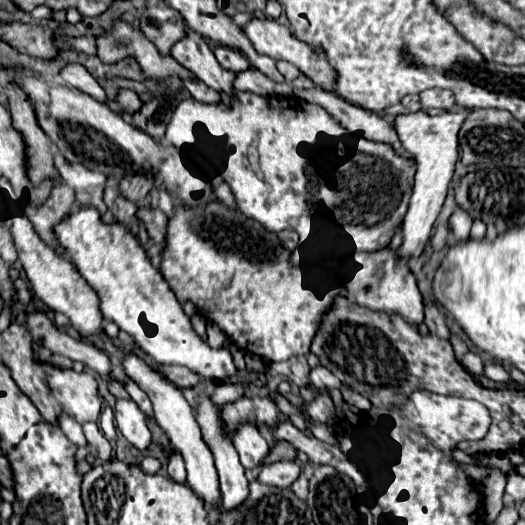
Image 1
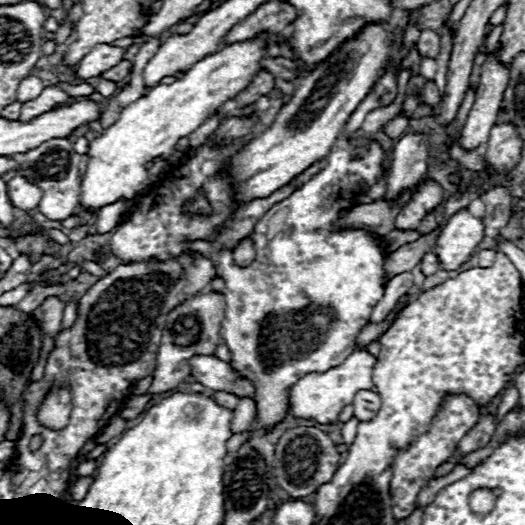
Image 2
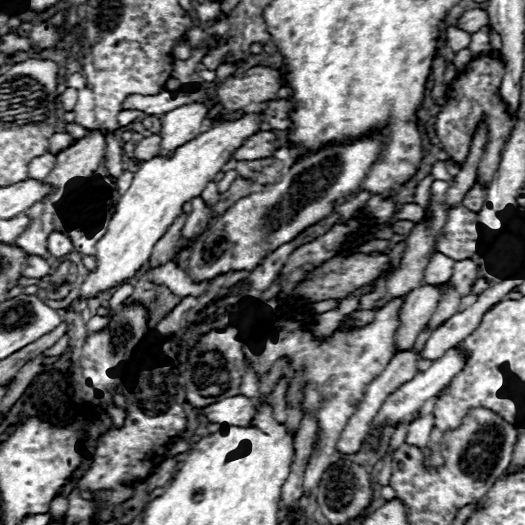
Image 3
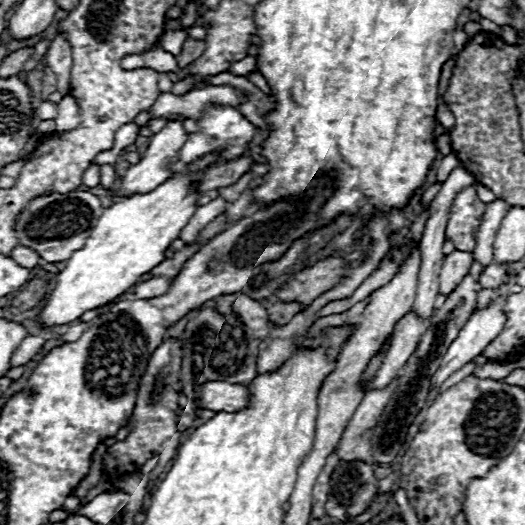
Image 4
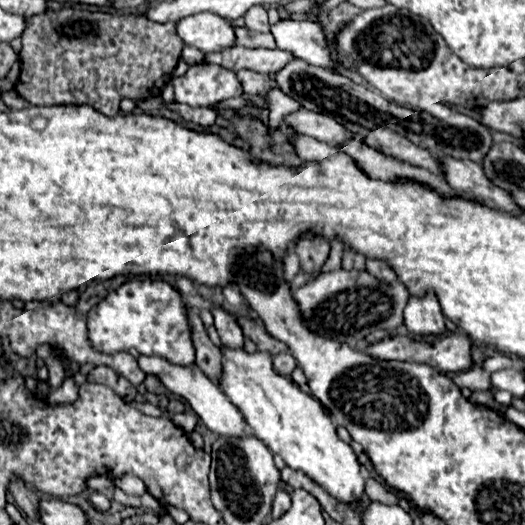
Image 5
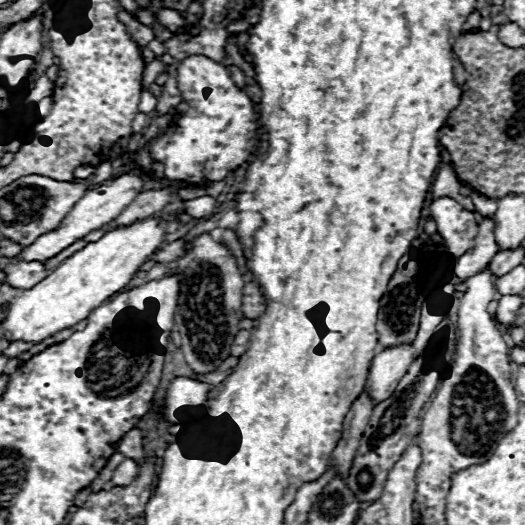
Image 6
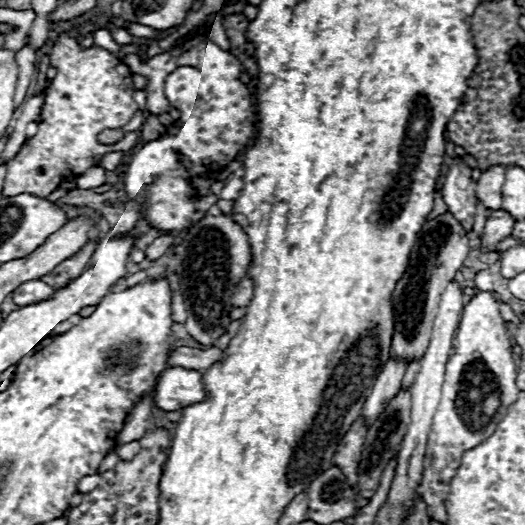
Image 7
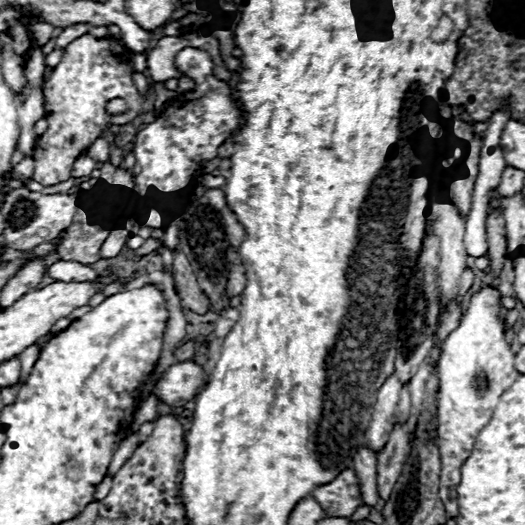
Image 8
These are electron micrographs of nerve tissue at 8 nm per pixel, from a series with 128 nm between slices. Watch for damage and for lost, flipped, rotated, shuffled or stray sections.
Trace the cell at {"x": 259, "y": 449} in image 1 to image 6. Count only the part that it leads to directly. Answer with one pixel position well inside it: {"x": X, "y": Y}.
{"x": 9, "y": 249}

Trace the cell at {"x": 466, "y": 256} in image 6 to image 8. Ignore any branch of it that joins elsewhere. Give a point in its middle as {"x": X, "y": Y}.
{"x": 513, "y": 181}

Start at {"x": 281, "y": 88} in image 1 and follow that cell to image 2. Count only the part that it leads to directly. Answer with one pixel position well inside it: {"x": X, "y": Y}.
{"x": 430, "y": 194}

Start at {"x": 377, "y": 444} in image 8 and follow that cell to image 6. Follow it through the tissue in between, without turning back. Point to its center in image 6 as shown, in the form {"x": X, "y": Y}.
{"x": 386, "y": 370}

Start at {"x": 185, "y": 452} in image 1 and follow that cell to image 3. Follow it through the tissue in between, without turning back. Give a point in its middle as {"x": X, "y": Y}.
{"x": 4, "y": 202}

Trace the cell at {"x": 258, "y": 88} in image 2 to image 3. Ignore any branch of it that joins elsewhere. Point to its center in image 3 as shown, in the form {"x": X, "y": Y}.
{"x": 263, "y": 144}

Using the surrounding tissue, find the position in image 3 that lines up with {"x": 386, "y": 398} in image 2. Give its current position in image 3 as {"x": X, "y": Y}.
{"x": 425, "y": 435}

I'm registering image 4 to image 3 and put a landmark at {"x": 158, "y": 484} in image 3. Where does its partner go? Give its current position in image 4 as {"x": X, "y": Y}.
{"x": 161, "y": 470}

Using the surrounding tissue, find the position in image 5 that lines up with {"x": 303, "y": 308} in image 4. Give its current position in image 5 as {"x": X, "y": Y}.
{"x": 331, "y": 227}

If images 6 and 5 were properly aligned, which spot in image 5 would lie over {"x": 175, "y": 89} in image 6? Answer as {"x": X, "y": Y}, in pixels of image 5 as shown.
{"x": 111, "y": 367}

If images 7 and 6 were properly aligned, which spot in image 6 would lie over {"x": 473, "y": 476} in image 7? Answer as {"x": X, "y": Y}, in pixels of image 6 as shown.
{"x": 466, "y": 490}

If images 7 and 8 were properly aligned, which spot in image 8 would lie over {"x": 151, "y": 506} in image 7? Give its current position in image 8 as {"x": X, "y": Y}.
{"x": 169, "y": 499}

